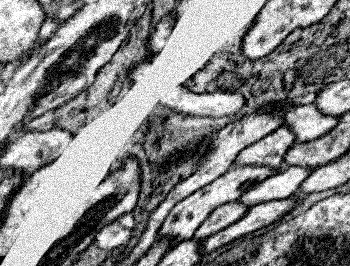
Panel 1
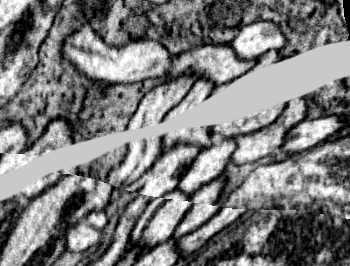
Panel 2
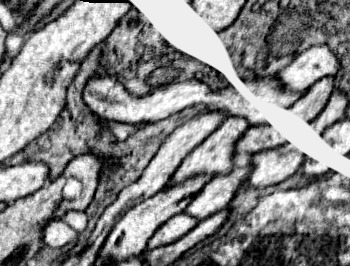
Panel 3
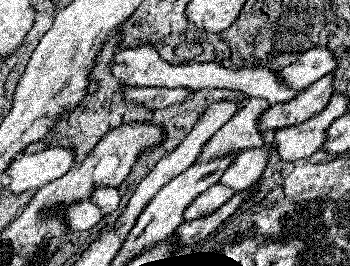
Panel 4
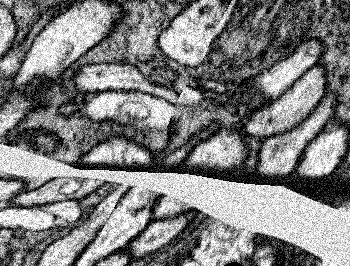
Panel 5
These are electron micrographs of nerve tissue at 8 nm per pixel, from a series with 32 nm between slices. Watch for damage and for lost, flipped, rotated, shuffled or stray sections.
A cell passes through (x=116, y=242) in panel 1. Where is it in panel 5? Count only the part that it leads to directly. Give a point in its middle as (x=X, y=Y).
(x=23, y=218)

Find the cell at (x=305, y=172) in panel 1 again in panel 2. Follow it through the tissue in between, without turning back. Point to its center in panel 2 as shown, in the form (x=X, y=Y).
(x=214, y=161)

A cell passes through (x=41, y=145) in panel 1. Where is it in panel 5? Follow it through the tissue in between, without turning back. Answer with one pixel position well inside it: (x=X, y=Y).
(x=1, y=191)

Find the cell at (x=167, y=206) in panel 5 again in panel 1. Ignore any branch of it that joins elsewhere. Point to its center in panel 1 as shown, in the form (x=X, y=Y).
(x=230, y=214)

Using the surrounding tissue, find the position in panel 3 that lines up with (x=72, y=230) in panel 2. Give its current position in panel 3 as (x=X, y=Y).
(x=55, y=228)

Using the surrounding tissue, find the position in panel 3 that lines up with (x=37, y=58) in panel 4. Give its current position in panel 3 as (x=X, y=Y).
(x=10, y=76)

